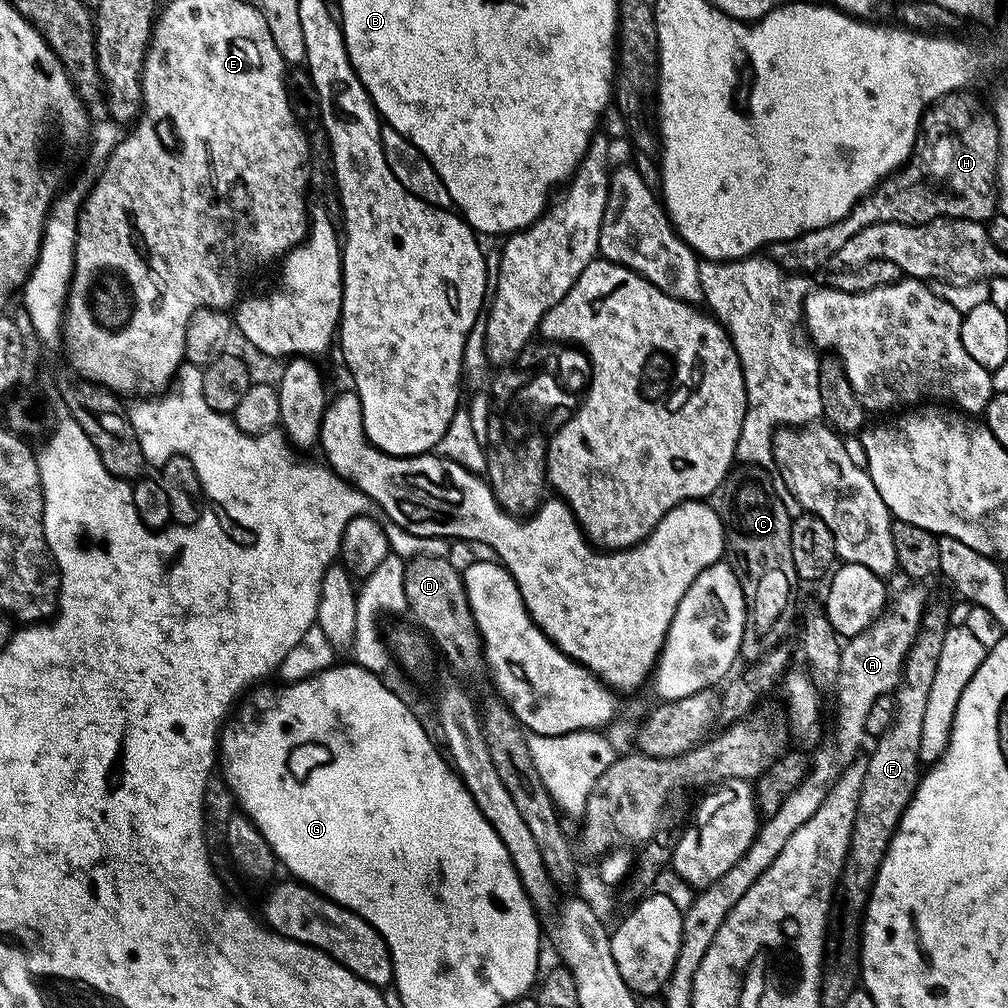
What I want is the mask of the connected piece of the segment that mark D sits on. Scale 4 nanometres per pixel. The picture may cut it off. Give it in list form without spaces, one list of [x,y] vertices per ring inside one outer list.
[[[420,555],[405,563],[404,581],[407,611],[412,612],[417,620],[415,623],[431,637],[435,647],[437,644],[444,651],[453,670],[460,676],[485,675],[484,644],[480,641],[480,631],[476,629],[461,572],[450,566],[447,556]]]

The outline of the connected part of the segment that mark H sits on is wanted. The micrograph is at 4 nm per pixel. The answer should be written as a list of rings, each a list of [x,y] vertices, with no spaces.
[[[957,90],[954,92],[948,93],[947,96],[943,96],[941,100],[936,101],[935,104],[931,105],[925,111],[921,121],[920,121],[920,130],[916,133],[916,145],[912,147],[912,155],[908,157],[908,163],[904,164],[901,168],[897,168],[891,176],[885,176],[863,200],[859,200],[855,206],[850,210],[850,214],[846,214],[838,222],[833,224],[828,224],[824,228],[815,228],[809,232],[803,232],[800,236],[796,236],[792,240],[780,240],[774,245],[771,245],[770,248],[770,259],[779,268],[784,269],[785,272],[790,272],[793,274],[813,274],[828,259],[839,257],[840,251],[847,244],[847,240],[854,238],[859,231],[865,230],[866,227],[874,223],[884,223],[884,222],[898,222],[906,224],[925,224],[928,221],[939,220],[941,218],[947,218],[949,220],[958,220],[958,219],[970,219],[977,220],[981,222],[987,222],[992,219],[993,216],[997,215],[998,212],[998,173],[1000,170],[1000,128],[996,124],[996,117],[991,111],[988,112],[984,109],[984,104],[979,100],[978,97],[972,93],[972,90]]]

